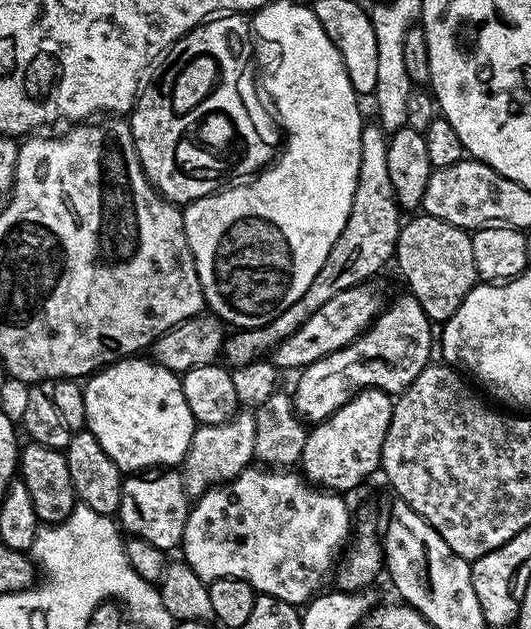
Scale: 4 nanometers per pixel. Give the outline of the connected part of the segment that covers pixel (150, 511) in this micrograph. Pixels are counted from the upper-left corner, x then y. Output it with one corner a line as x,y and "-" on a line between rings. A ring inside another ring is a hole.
160,470
155,474
132,474
122,486
118,524
125,533
141,536
146,542
154,542
154,546
171,550
184,539
189,507
190,497
186,494
179,471

